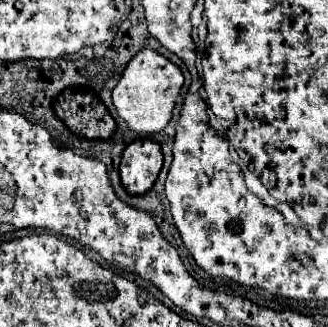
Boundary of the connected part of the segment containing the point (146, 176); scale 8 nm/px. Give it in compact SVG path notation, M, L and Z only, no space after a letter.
M137 139L127 145L121 157L121 183L131 195L147 193L163 167L161 145L153 139Z

